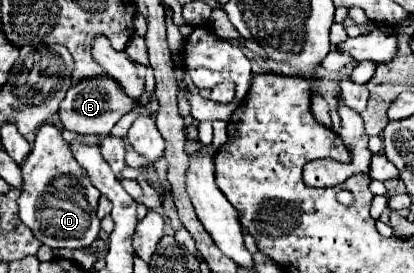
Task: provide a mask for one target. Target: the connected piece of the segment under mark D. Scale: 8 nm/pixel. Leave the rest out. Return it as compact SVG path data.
M44 123L36 131L32 151L22 165L22 177L24 187L18 199L20 219L44 245L52 249L78 249L98 239L100 219L96 217L96 209L100 191L88 181L88 173L72 157L72 149L56 125Z

